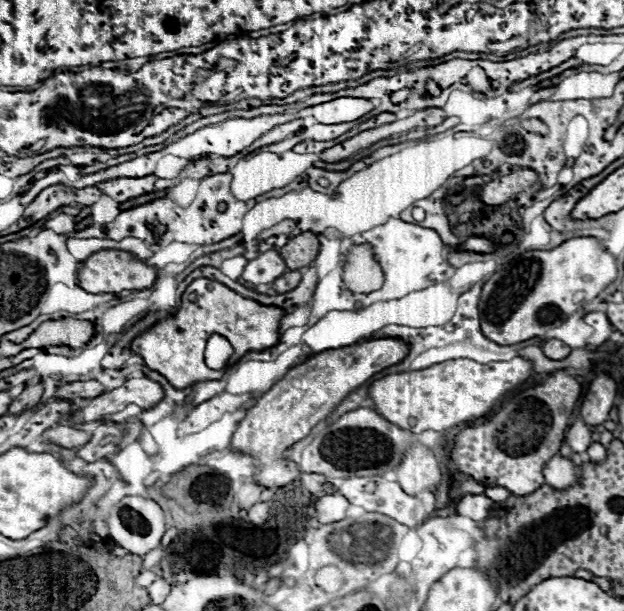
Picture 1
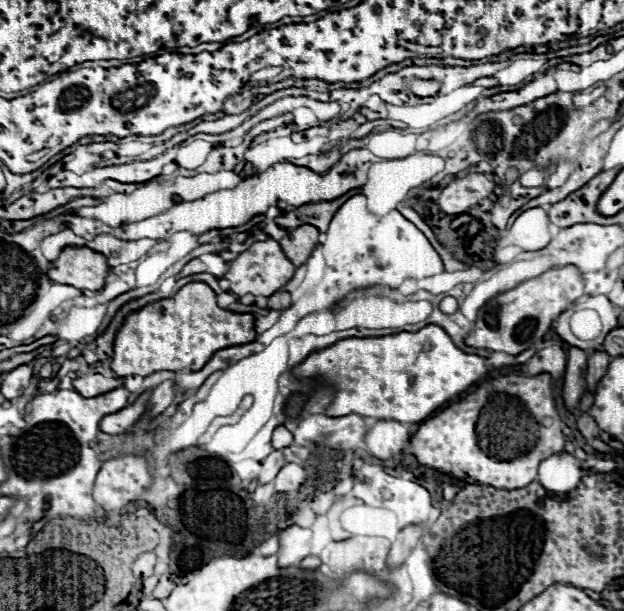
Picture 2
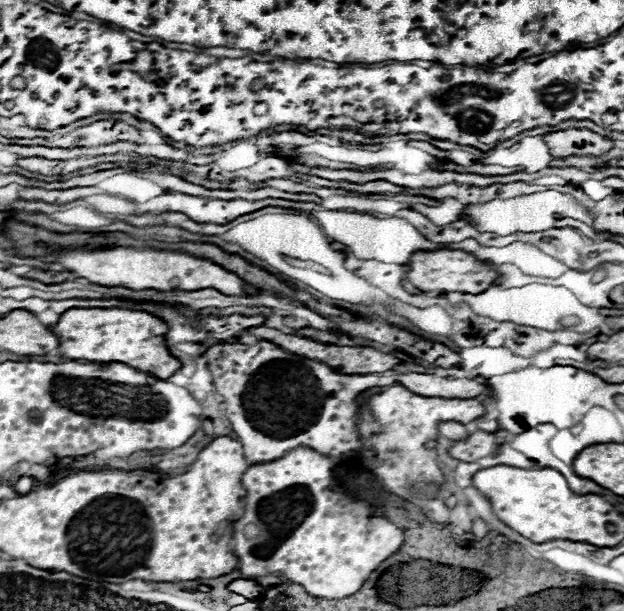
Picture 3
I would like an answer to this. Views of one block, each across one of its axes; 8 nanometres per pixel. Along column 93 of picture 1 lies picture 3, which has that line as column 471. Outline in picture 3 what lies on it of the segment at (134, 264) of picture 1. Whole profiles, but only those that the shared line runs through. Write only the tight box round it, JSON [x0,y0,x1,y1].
[406,250,496,294]

